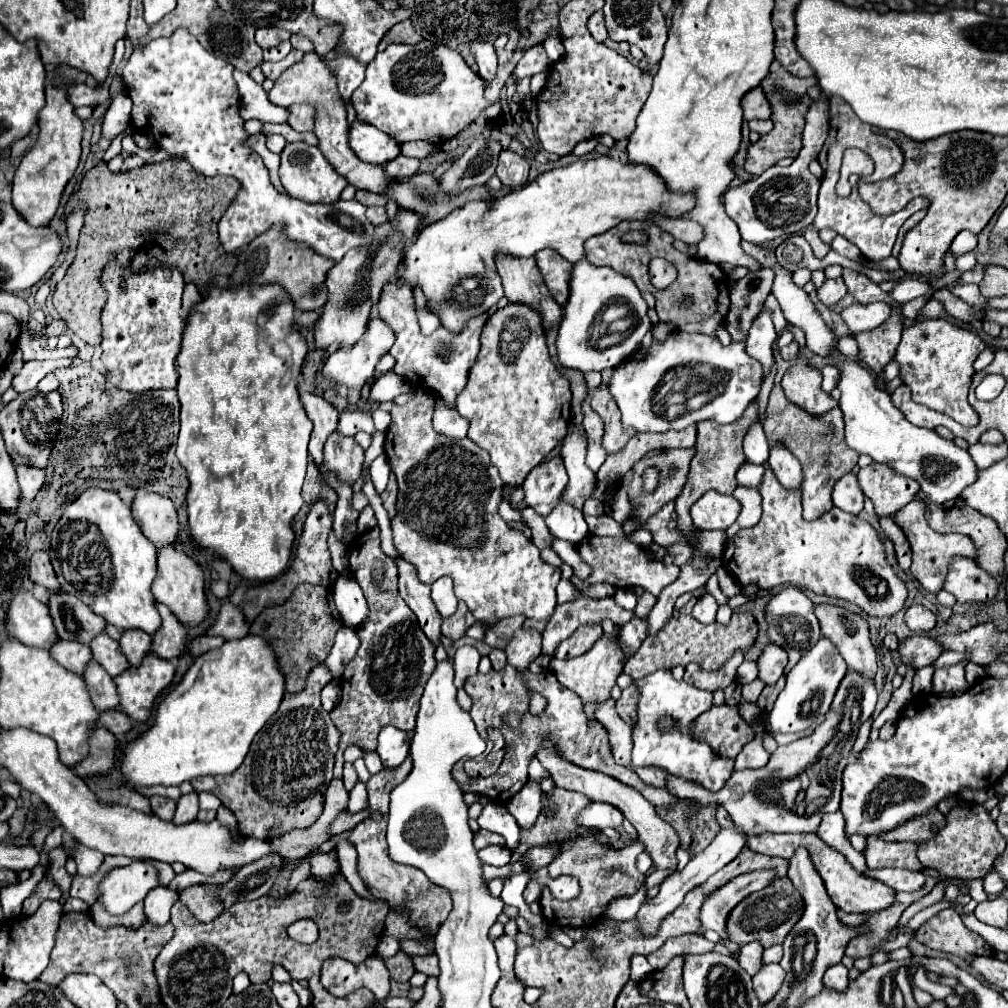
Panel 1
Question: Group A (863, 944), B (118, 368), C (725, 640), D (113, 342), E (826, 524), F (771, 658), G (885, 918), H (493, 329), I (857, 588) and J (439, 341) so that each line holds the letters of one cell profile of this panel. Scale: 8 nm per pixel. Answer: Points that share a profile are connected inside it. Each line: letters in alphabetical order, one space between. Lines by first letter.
A G
B D
C
E I
F
H
J

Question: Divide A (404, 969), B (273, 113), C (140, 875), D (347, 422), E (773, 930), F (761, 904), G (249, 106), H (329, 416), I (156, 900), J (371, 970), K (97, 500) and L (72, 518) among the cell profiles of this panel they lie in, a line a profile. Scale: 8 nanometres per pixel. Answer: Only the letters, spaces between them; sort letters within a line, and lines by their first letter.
A
B G
C
D
E F
H
I
J
K L

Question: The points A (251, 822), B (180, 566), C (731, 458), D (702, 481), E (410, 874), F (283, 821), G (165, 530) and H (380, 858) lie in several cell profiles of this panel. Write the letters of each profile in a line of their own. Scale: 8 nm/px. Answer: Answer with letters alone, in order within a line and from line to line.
A F
B
C D
E H
G

